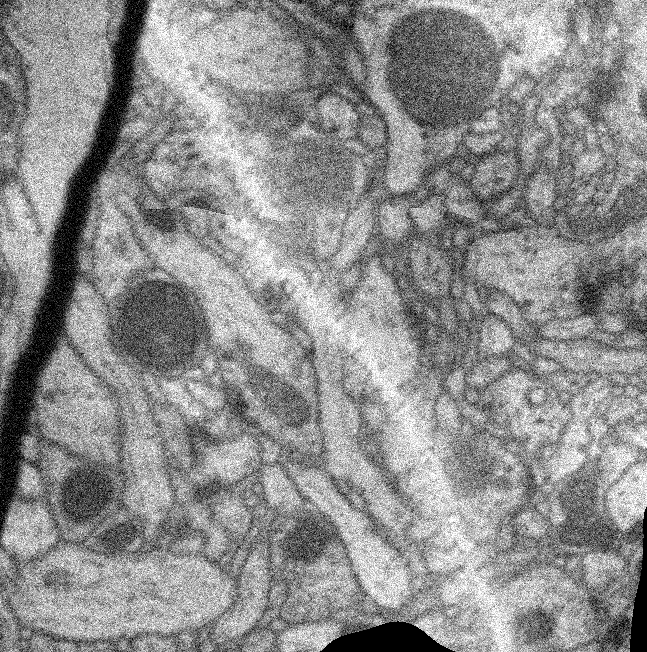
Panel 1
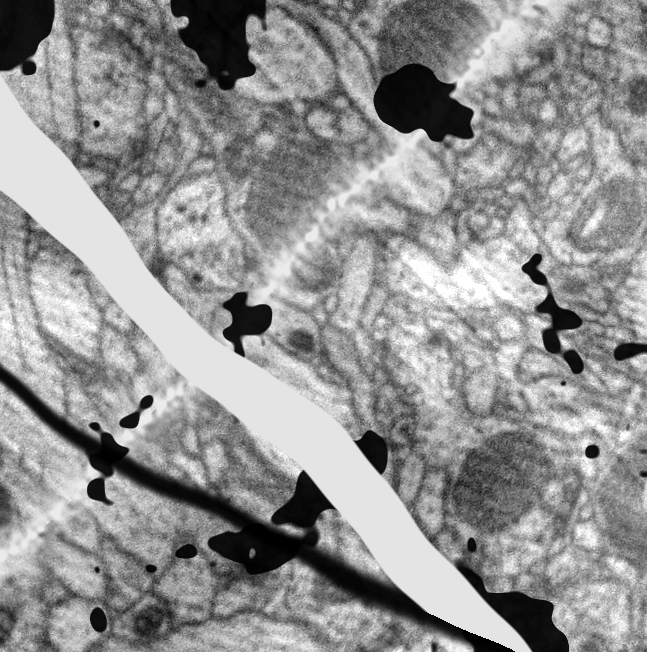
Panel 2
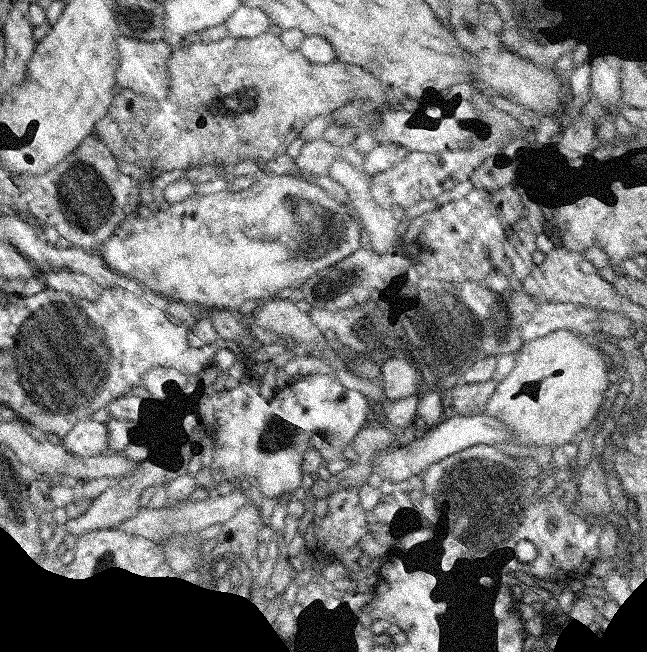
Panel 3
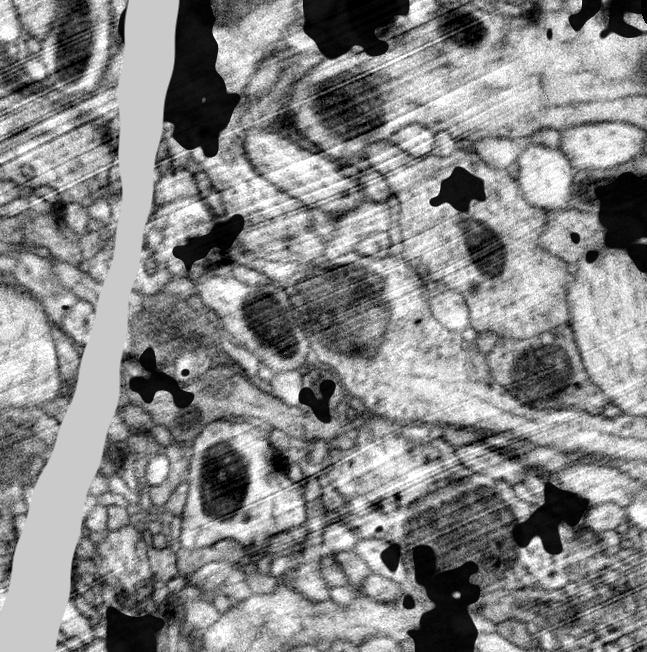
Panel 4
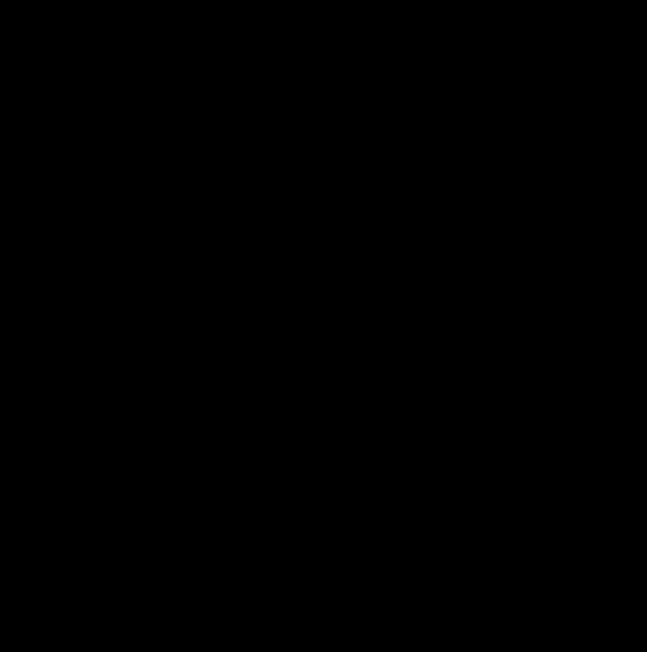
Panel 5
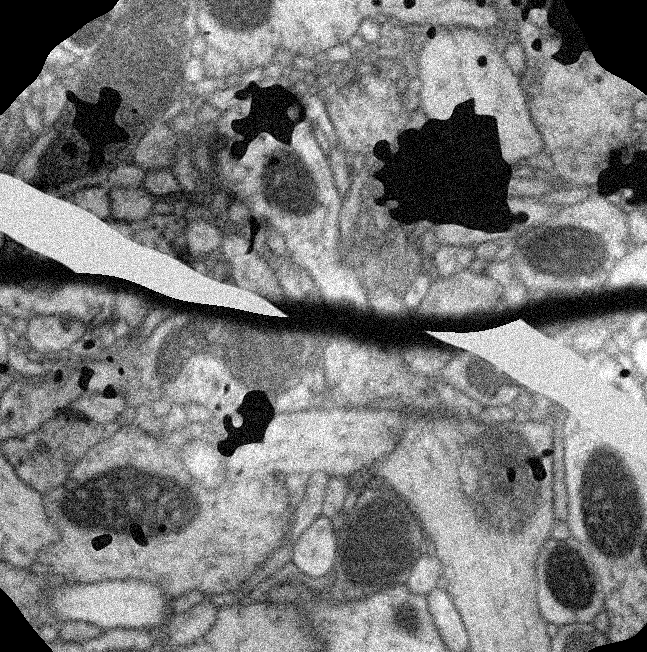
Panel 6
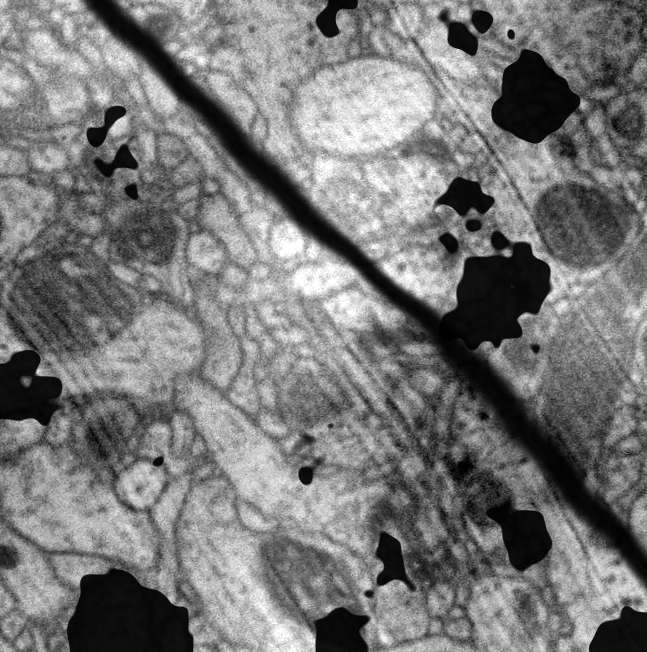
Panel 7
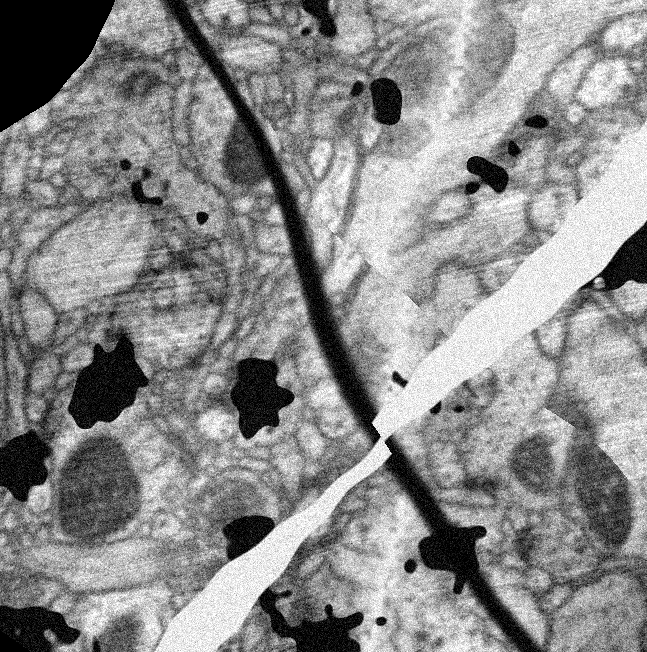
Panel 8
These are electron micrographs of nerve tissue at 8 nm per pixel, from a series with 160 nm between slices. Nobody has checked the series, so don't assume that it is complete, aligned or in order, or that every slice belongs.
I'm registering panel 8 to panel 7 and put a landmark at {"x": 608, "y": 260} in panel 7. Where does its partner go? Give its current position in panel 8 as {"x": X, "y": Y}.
{"x": 103, "y": 532}

